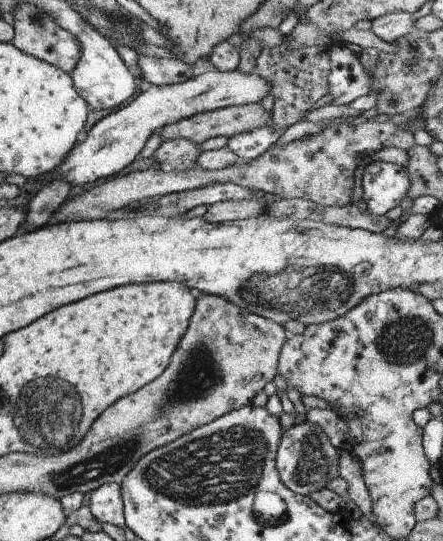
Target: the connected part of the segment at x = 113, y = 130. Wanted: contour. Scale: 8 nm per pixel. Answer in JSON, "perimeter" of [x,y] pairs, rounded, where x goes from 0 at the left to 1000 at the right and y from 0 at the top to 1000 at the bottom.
{"perimeter":[[[470,129],[415,152],[384,157],[336,157],[284,196],[266,200],[221,222],[199,244],[185,244],[172,266],[147,285],[140,301],[126,307],[111,329],[144,333],[160,344],[203,344],[217,333],[266,322],[275,311],[307,294],[341,248],[370,233],[415,222],[465,205],[492,203],[524,194],[587,189],[609,168],[609,155],[578,133],[497,133]]]}

